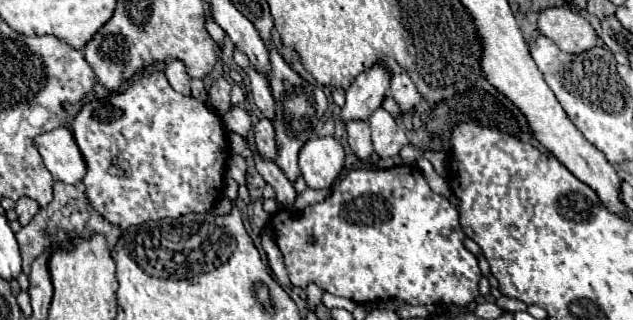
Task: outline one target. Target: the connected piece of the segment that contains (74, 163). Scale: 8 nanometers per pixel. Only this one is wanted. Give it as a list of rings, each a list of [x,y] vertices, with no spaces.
[[[68,127],[52,129],[34,139],[46,169],[56,181],[76,185],[86,175],[86,161]]]

